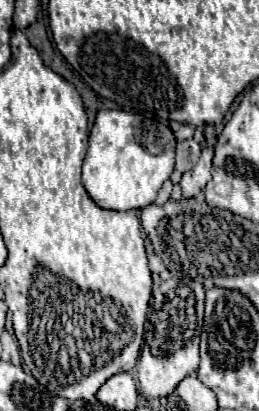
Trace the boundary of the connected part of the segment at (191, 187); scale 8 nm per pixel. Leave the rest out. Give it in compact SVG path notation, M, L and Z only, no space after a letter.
M212 146L202 148L202 156L200 156L198 164L192 170L182 174L182 180L180 180L182 196L192 198L192 196L198 196L204 190L204 186L212 178L212 172L210 172L212 170L212 154L214 154Z

